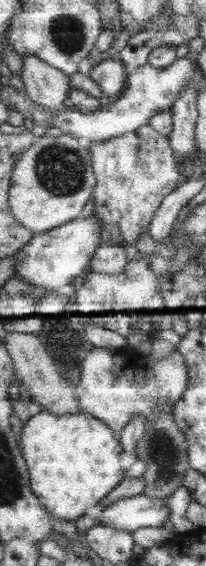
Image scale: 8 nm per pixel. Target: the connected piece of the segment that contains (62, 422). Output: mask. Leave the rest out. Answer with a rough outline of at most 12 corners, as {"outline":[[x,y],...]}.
{"outline":[[42,410],[19,444],[32,491],[74,522],[124,482],[118,433]]}

